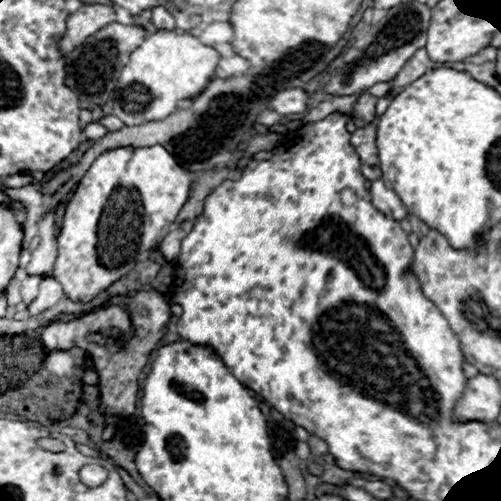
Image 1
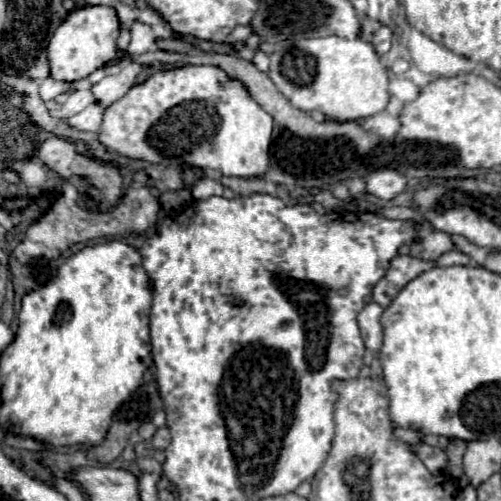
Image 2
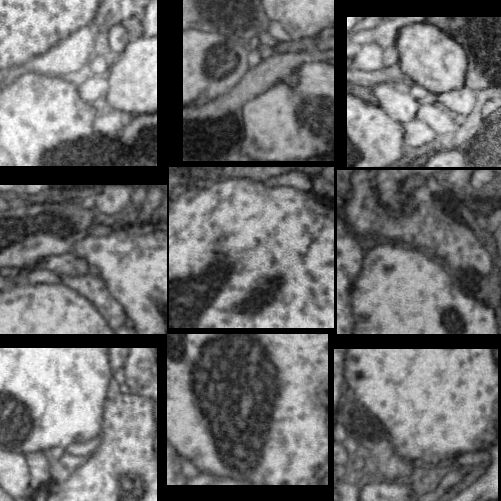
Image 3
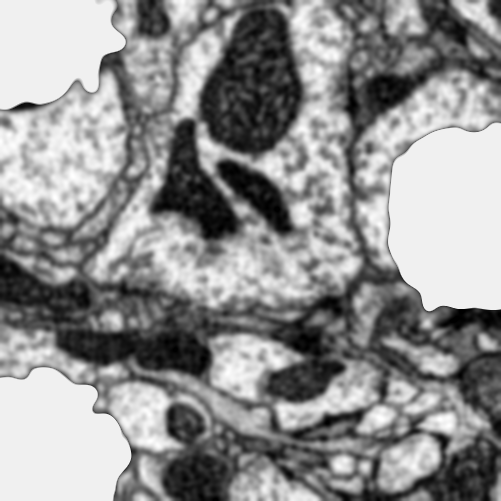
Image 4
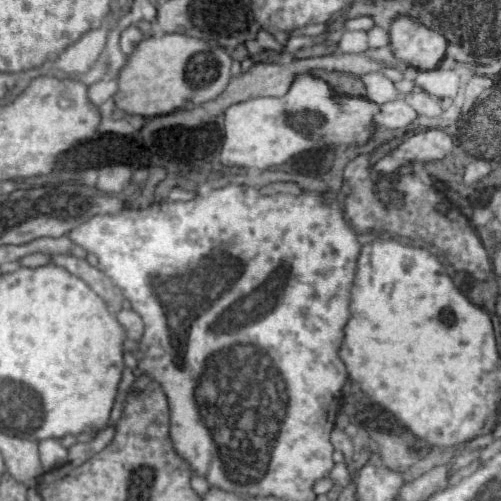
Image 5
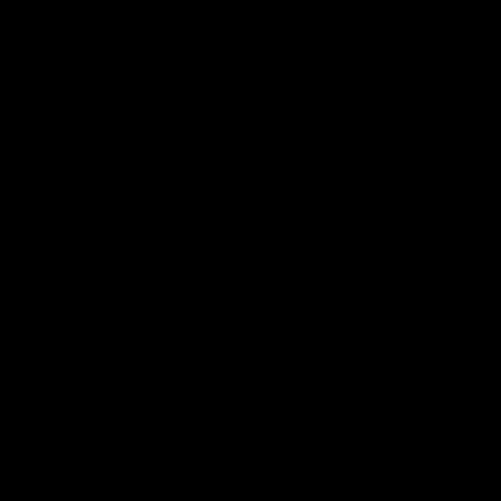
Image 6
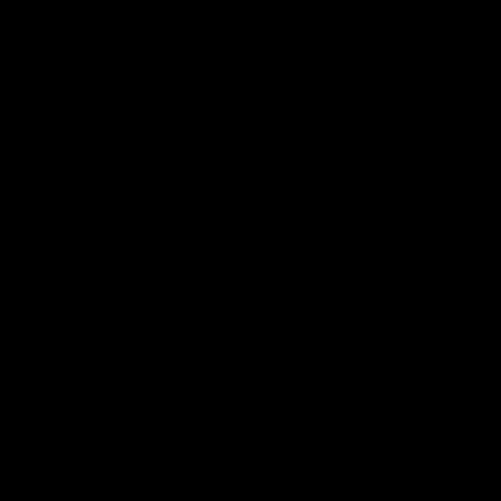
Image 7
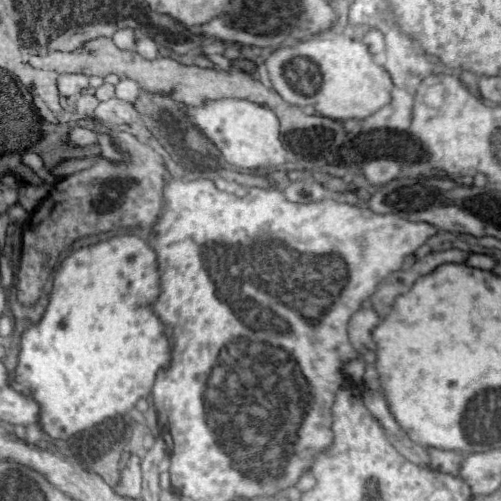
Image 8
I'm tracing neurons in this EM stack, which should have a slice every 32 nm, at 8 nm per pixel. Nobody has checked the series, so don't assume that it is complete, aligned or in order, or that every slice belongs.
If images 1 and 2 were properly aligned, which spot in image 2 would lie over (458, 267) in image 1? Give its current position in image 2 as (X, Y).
(377, 428)

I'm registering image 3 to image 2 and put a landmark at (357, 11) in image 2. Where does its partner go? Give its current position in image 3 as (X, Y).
(141, 9)

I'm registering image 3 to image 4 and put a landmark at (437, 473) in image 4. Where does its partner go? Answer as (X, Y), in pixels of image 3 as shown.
(459, 47)

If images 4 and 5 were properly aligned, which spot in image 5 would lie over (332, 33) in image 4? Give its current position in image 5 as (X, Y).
(313, 463)

